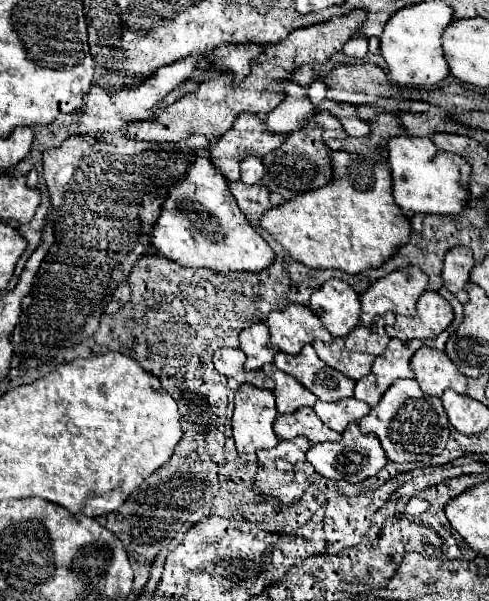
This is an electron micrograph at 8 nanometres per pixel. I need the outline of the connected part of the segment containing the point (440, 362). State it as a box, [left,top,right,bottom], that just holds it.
[411,346,467,396]

